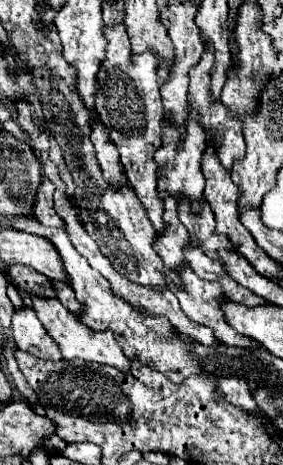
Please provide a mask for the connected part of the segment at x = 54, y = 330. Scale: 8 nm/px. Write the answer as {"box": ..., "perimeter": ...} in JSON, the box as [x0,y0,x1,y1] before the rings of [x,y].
{"box":[32,297,130,371],"perimeter":[[[32,297],[34,301],[34,311],[38,315],[38,319],[42,321],[44,329],[48,331],[48,335],[58,343],[64,359],[84,359],[84,361],[96,361],[102,365],[110,365],[116,367],[118,371],[126,371],[130,369],[130,359],[122,353],[122,347],[118,345],[118,341],[114,341],[112,333],[100,331],[100,333],[92,333],[90,327],[82,325],[78,321],[78,317],[74,313],[70,313],[60,301],[56,299],[40,299],[40,297]]]}

